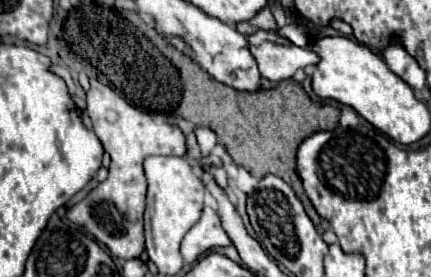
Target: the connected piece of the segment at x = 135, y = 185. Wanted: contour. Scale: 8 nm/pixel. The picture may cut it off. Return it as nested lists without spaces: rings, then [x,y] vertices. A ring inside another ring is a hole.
[[[98,79],[90,80],[87,91],[87,115],[93,121],[93,131],[103,149],[111,155],[107,179],[95,187],[83,201],[67,209],[65,217],[87,229],[99,243],[103,243],[119,259],[135,259],[143,253],[143,209],[147,181],[143,161],[149,155],[187,155],[185,135],[177,125],[155,121],[143,109],[129,105],[119,92]]]

